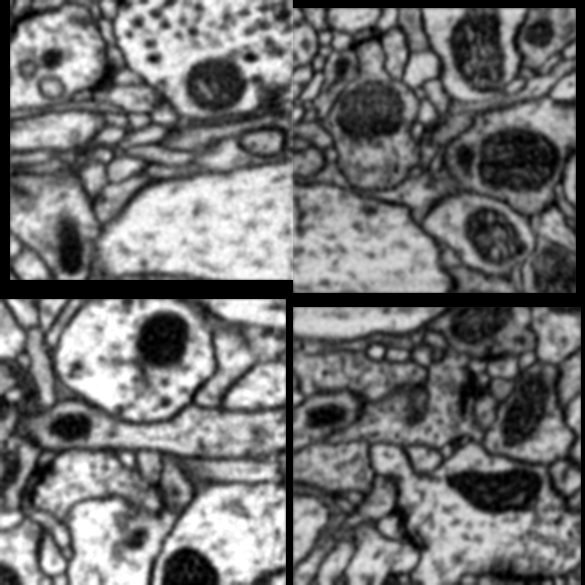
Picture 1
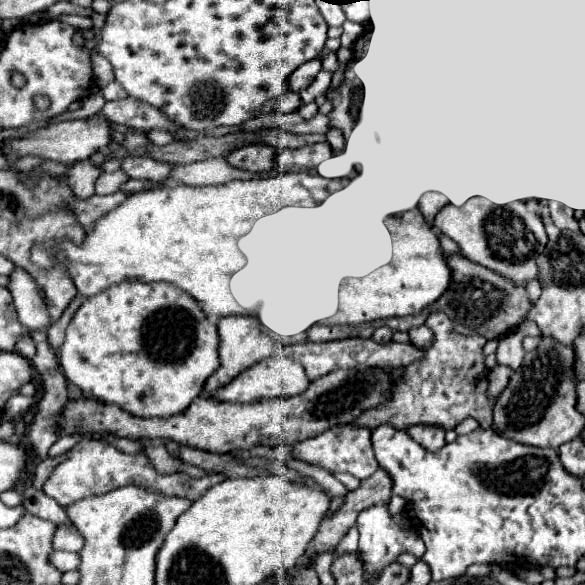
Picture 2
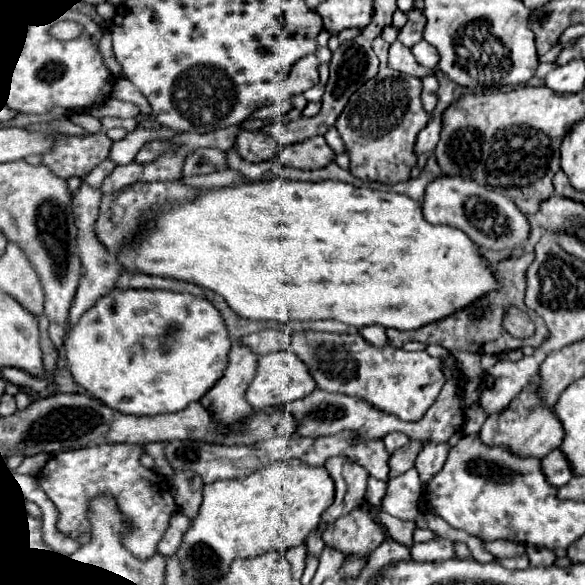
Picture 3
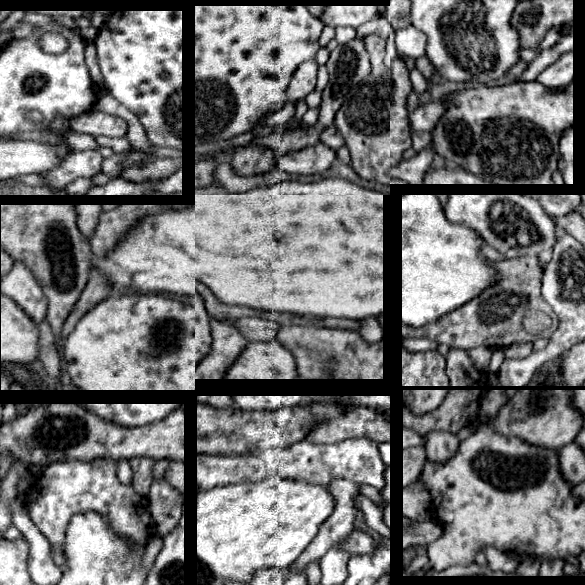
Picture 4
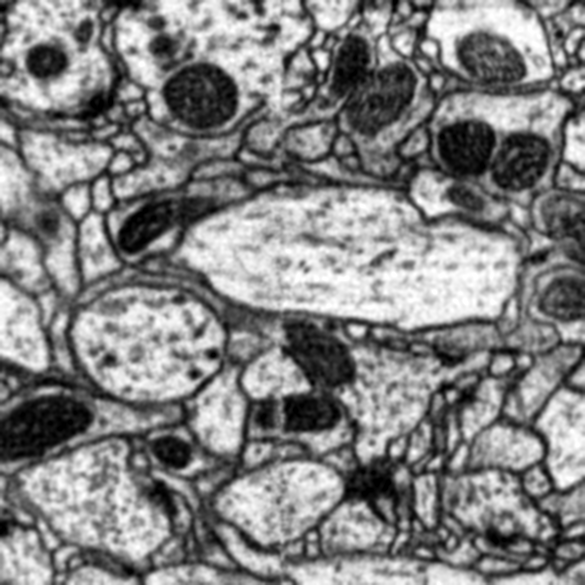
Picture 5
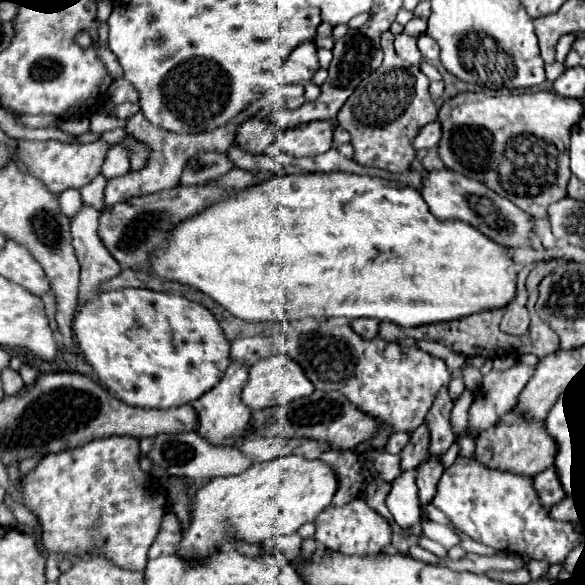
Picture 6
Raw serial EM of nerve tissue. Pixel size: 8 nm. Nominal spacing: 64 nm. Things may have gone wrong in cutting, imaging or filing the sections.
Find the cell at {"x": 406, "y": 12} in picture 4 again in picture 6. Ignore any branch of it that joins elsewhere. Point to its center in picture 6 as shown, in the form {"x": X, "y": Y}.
{"x": 418, "y": 26}

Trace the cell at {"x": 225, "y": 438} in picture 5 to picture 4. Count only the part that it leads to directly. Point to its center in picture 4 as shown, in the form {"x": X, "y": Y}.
{"x": 210, "y": 373}

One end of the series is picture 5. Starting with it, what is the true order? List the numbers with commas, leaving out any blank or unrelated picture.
5, 6, 3, 4, 1, 2

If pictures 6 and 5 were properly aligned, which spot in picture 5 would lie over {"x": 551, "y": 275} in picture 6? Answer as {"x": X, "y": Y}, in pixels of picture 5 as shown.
{"x": 542, "y": 270}

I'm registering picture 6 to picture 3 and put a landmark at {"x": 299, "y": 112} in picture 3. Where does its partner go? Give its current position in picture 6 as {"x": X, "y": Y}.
{"x": 298, "y": 102}

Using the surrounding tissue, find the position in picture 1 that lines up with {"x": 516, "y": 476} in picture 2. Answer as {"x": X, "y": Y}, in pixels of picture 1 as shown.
{"x": 512, "y": 490}

